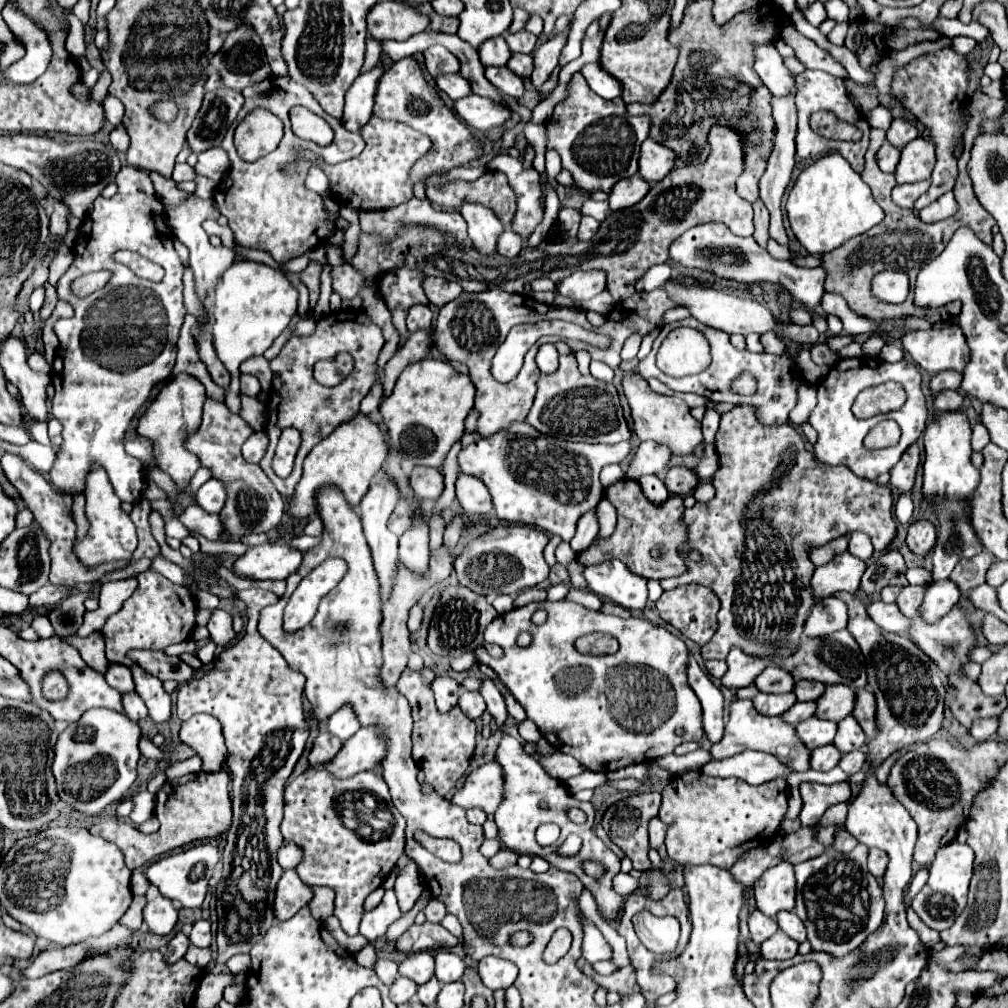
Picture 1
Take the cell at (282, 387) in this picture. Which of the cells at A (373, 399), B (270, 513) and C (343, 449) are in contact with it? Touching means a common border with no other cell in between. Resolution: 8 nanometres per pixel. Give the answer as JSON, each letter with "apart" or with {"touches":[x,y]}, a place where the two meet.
{"A":{"touches":[365,395]},"B":{"touches":[272,482]},"C":{"touches":[313,447]}}

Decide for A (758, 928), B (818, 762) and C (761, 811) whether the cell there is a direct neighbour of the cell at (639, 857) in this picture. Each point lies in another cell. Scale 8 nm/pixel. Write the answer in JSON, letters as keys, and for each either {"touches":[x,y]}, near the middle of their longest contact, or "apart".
{"A":"apart","B":"apart","C":{"touches":[660,803]}}

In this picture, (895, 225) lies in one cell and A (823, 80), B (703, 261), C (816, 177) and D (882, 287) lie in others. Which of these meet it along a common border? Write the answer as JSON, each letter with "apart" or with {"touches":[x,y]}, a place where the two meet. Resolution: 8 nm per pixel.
{"A":{"touches":[868,141]},"B":{"touches":[825,277]},"C":{"touches":[870,227]},"D":{"touches":[885,300]}}

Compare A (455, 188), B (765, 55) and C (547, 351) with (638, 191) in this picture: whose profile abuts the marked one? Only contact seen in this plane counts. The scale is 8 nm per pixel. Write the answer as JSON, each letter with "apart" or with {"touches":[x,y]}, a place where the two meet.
{"A":"apart","B":"apart","C":"apart"}

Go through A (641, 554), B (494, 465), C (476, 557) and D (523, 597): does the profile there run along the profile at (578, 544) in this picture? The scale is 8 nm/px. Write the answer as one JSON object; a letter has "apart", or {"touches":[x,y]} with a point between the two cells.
{"A":{"touches":[587,548]},"B":{"touches":[577,522]},"C":"apart","D":"apart"}

